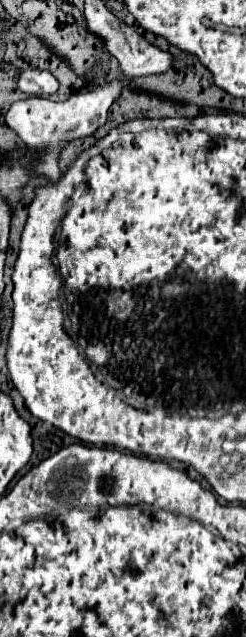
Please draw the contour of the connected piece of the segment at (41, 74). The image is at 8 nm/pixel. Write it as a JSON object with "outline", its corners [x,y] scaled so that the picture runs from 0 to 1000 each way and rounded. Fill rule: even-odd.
{"outline":[[[93,108],[69,124],[69,137],[85,143],[232,143],[232,124],[175,108]]]}

